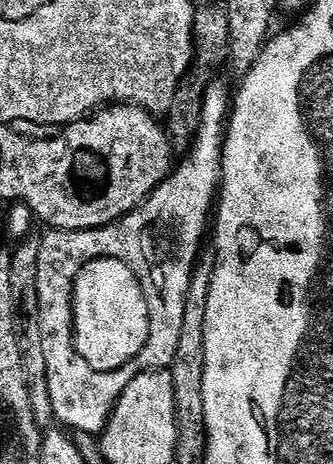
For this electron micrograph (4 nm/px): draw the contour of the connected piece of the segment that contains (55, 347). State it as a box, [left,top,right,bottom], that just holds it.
[37,80,233,436]

